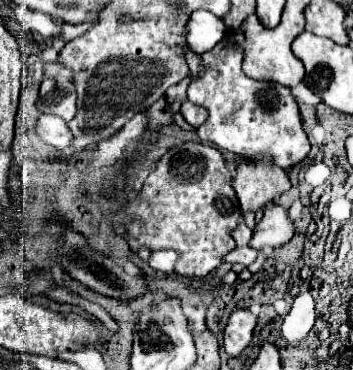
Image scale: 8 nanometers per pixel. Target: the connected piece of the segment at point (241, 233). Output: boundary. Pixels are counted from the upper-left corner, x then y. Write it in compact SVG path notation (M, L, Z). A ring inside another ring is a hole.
M239 224L239 228L233 232L233 238L235 238L235 242L237 242L237 246L241 248L241 246L249 246L249 240L251 240L251 236L253 236L253 230L247 226L247 224Z

